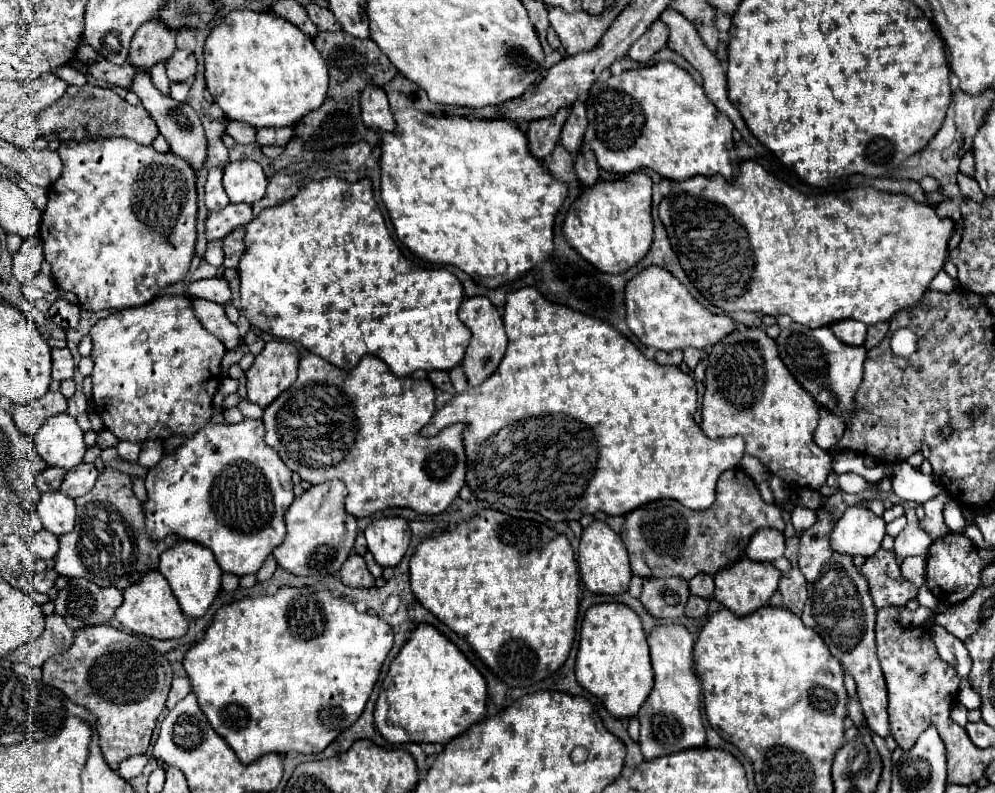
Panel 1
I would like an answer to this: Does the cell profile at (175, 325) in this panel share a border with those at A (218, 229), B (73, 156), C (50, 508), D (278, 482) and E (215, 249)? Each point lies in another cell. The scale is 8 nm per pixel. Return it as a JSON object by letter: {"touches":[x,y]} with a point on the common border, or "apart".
{"A":"apart","B":{"touches":[134,306]},"C":"apart","D":{"touches":[198,431]},"E":"apart"}

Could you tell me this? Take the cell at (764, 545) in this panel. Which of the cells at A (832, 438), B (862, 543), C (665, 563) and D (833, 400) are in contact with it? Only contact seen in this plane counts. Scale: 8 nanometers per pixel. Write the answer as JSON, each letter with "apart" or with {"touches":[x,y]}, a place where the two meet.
{"A":"apart","B":"apart","C":{"touches":[756,531]},"D":"apart"}

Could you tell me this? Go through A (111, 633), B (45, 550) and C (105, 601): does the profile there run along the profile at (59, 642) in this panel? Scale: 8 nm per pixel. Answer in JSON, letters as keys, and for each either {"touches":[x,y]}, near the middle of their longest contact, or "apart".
{"A":{"touches":[62,651]},"B":"apart","C":{"touches":[65,621]}}

